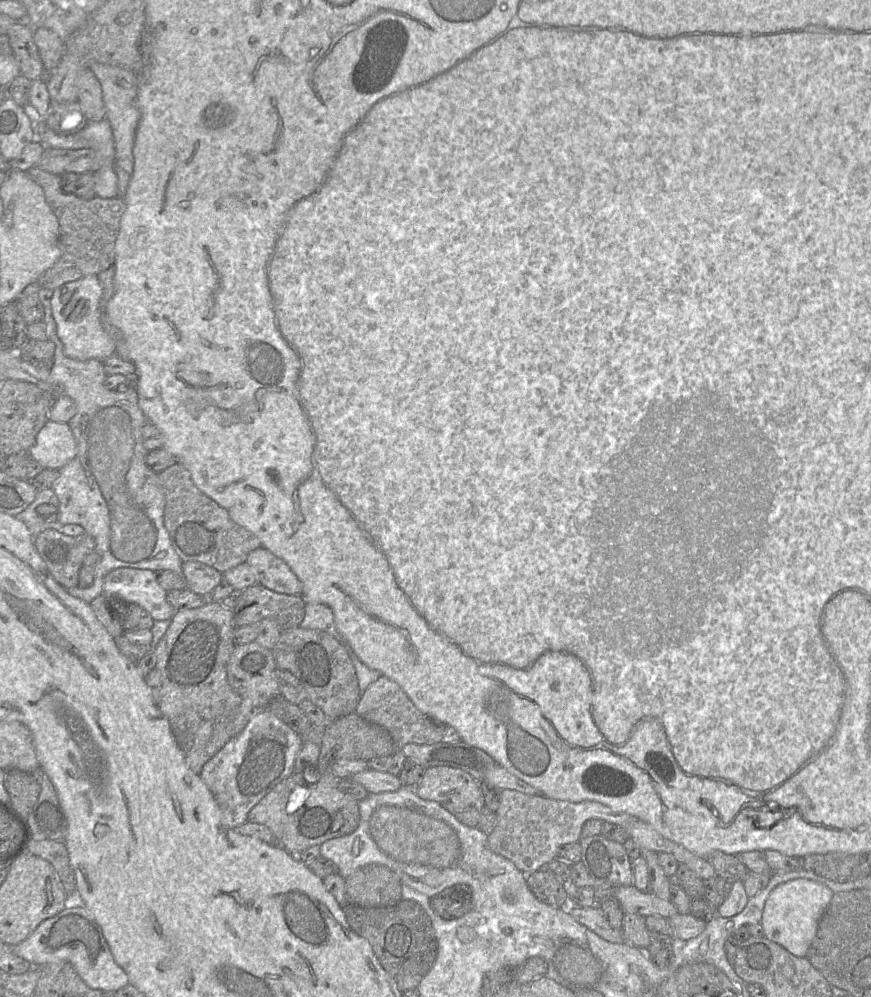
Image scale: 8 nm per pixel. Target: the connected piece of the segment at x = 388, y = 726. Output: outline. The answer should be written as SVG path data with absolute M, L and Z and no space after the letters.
M381 675L364 691L355 712L389 732L398 749L409 743L429 745L442 742L446 725L422 712L394 680Z

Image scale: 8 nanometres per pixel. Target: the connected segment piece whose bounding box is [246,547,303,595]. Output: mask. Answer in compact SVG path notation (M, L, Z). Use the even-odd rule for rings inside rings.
M264 547L254 549L247 556L246 563L249 564L257 575L258 583L264 587L279 593L290 595L301 595L303 585L291 567L281 558Z

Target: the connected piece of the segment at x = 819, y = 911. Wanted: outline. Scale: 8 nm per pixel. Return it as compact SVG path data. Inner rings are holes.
M807 878L780 883L770 892L764 905L760 922L764 937L779 944L796 957L806 957L816 936L819 921L833 895L828 886Z

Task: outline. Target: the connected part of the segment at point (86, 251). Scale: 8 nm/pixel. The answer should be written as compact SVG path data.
M38 167L26 172L41 186L45 200L59 223L59 241L62 254L55 264L37 280L41 288L55 290L58 287L89 275L98 276L114 265L115 242L119 233L121 217L125 211L123 199L102 199L98 196L85 200L74 194L66 194L61 188L61 176Z

